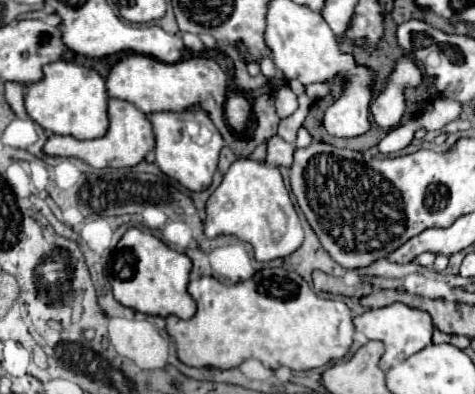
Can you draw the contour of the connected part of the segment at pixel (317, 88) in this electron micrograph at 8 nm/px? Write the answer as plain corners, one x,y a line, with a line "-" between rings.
314,83
306,86
305,93
313,101
322,99
330,93
330,85
327,83

